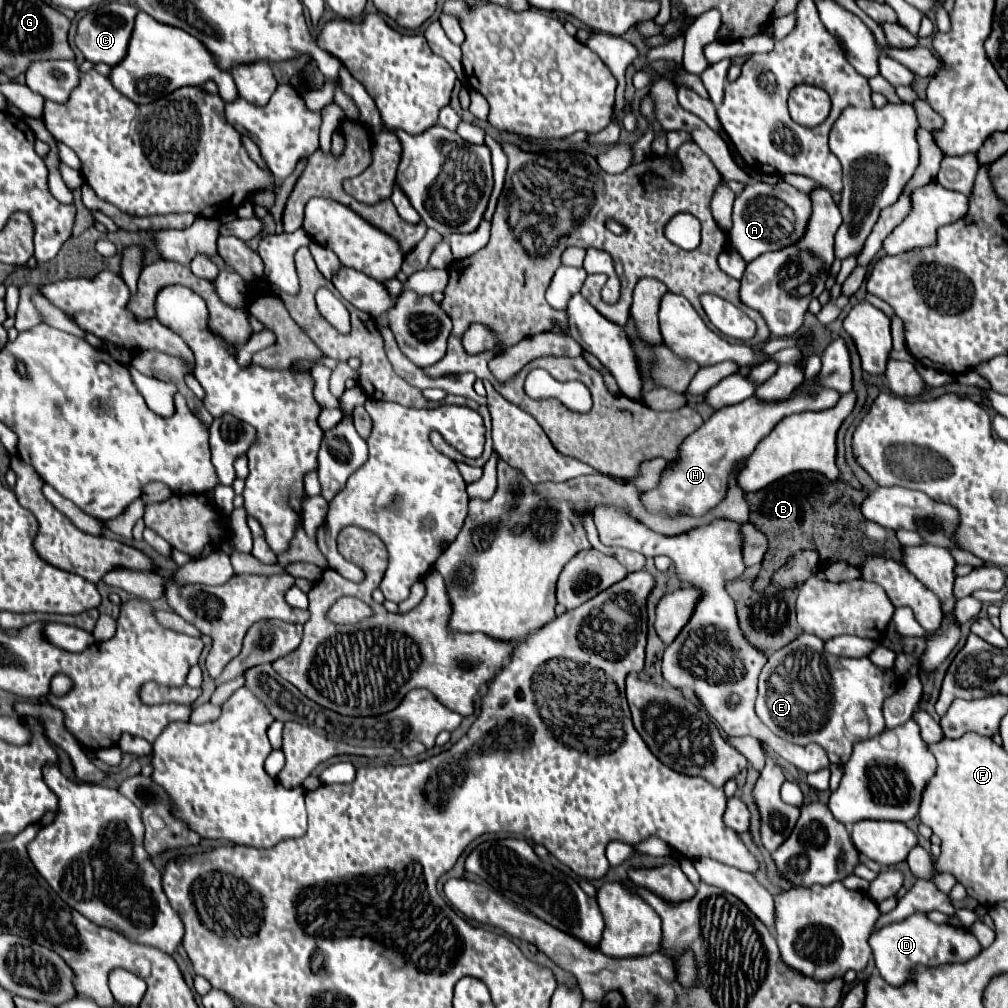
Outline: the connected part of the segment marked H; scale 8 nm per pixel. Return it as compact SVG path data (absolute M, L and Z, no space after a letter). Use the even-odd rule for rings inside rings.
M810 356L806 364L806 382L804 390L800 388L792 392L790 400L778 400L778 404L770 404L766 400L758 400L756 396L738 402L734 406L726 406L718 410L710 420L706 420L694 434L690 434L680 446L680 458L668 466L662 474L660 484L642 496L646 508L650 512L682 512L692 516L702 516L710 508L714 508L728 490L728 476L736 460L742 460L754 452L758 442L770 434L770 430L790 414L806 412L806 410L828 410L832 408L840 394L822 388L816 384L816 376L820 372L820 356Z

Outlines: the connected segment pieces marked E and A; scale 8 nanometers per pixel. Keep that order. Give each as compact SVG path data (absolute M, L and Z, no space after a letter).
M802 632L796 640L788 646L774 652L760 674L758 684L758 700L756 700L756 714L760 720L778 736L794 742L794 744L820 744L832 764L844 766L852 754L854 744L880 734L884 730L884 716L882 704L884 700L896 690L896 674L894 668L880 668L870 662L870 658L840 658L832 656L824 650L824 640L814 634Z
M750 180L742 194L736 196L732 208L732 230L728 232L730 244L736 252L746 260L752 262L764 252L782 250L794 242L798 242L806 230L810 218L810 196L796 190L786 182L766 184L758 180Z

